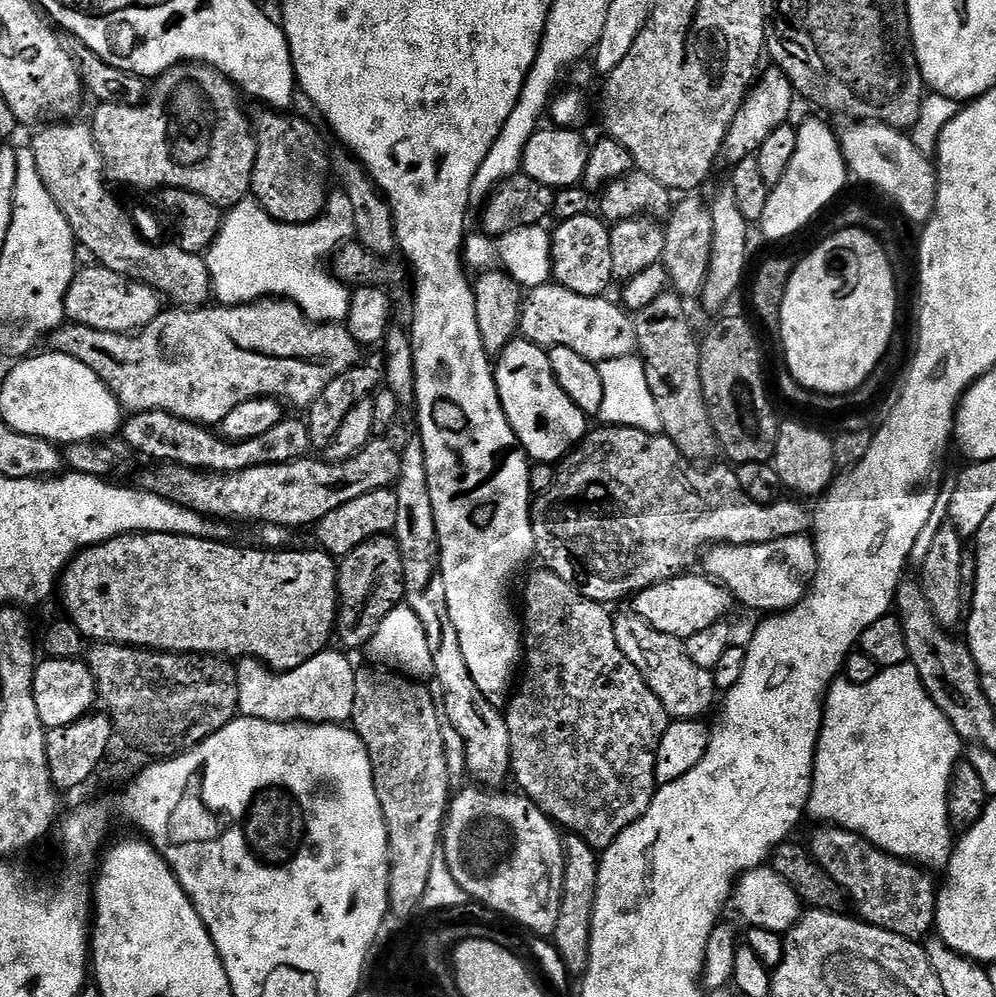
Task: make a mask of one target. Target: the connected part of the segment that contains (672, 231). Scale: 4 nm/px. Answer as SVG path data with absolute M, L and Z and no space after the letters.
M688 194L675 201L667 217L664 230L664 255L662 263L668 272L668 283L685 298L699 297L708 277L708 267L712 257L714 242L714 222L712 210L707 203L699 200L699 195Z

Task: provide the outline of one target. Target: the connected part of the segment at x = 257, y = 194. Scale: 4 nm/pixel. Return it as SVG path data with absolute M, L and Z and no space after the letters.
M260 110L257 116L254 116L254 131L256 134L256 165L254 166L254 174L252 175L252 191L251 195L258 201L269 214L279 222L279 224L309 224L311 220L318 220L321 216L325 215L326 205L330 199L330 192L327 192L324 187L328 184L328 176L333 175L334 160L330 155L328 157L328 144L324 141L324 136L311 124L308 120L303 120L300 116L288 116L292 114L285 114L280 110Z

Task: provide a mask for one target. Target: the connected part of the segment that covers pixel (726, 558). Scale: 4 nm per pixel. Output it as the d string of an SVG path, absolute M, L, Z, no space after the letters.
M807 535L778 538L762 544L718 544L707 549L702 556L703 575L724 585L737 605L745 604L756 612L764 612L760 614L787 612L802 602L816 575L816 566L816 546Z

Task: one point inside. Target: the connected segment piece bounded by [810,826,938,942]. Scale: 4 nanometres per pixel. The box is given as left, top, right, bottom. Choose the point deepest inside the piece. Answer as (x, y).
(895, 895)

